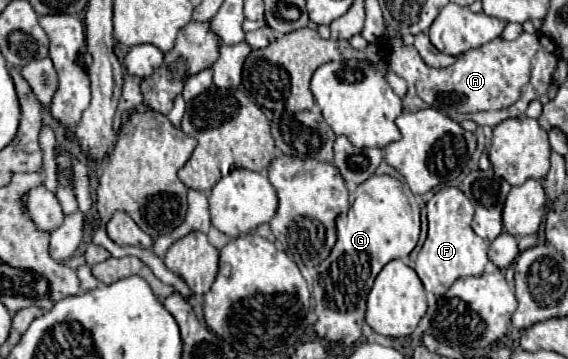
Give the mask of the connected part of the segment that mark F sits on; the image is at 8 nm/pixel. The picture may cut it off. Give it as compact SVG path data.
M443 188L439 190L429 202L427 202L428 233L427 240L417 256L415 270L425 286L425 290L433 292L435 296L443 296L447 288L461 276L479 276L485 270L487 248L489 242L479 238L473 228L473 204L465 198L465 194L455 188Z

